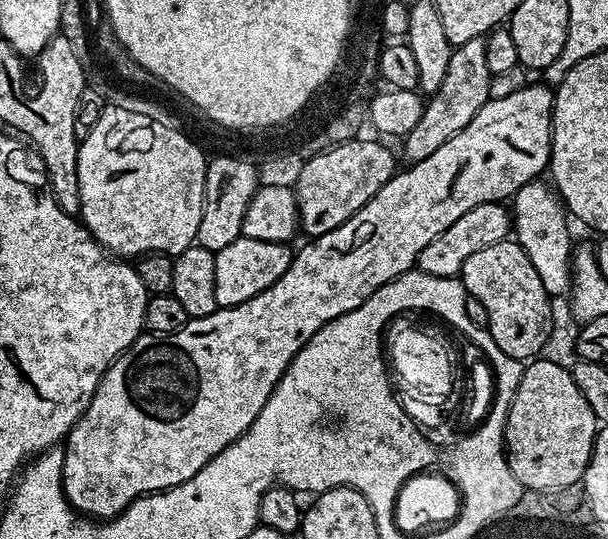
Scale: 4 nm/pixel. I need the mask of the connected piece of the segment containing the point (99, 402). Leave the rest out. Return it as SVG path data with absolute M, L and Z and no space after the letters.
M527 83L511 95L487 101L485 107L481 107L481 111L477 111L477 115L473 115L473 119L469 119L466 127L457 131L457 135L453 135L453 139L449 139L449 143L437 147L437 151L433 151L433 155L429 155L429 159L421 159L408 164L406 166L408 169L400 168L395 176L389 179L389 183L385 183L385 187L381 187L381 191L377 191L377 195L373 195L373 199L369 199L369 203L365 203L365 207L361 207L361 211L357 211L348 221L341 223L341 227L308 240L306 242L308 245L300 253L296 252L292 256L290 267L285 271L285 275L281 275L281 279L277 279L277 283L273 283L273 287L261 291L261 295L253 295L253 299L240 305L220 307L204 317L190 318L187 325L181 327L181 331L176 333L160 335L144 332L140 335L105 371L105 375L99 380L99 386L89 403L89 407L65 438L63 493L67 496L67 501L73 506L75 512L82 513L83 516L92 519L110 519L125 512L141 495L161 493L193 479L193 475L197 475L197 471L201 471L201 467L205 467L205 463L209 463L218 453L225 451L225 447L229 447L229 443L236 441L253 423L253 419L257 419L257 415L261 415L261 407L265 407L269 395L273 395L281 375L285 375L285 371L290 367L291 360L301 351L301 347L305 347L305 343L309 343L309 339L313 339L313 335L317 331L321 331L323 325L330 325L341 315L361 307L361 303L365 303L365 299L369 299L369 295L373 295L373 291L377 291L381 286L397 279L403 273L412 272L416 268L422 249L429 243L433 243L433 239L437 239L437 235L441 235L441 231L445 231L452 223L457 223L457 219L461 219L461 215L465 215L465 211L473 211L473 207L481 207L481 203L493 203L494 201L503 203L514 198L515 193L521 191L521 187L536 180L540 176L539 172L542 169L544 172L550 166L551 112L554 106L555 94L543 83L540 85Z

